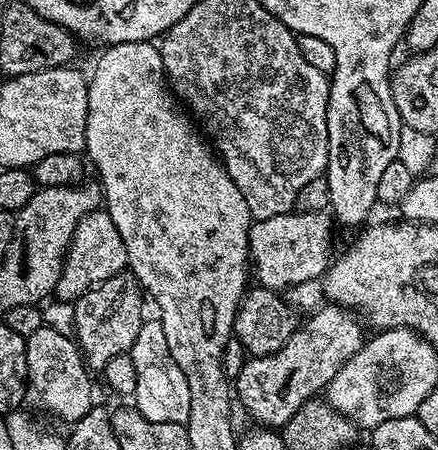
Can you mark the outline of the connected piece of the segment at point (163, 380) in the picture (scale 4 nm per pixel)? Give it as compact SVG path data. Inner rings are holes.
M143 320L140 335L136 335L136 343L132 343L129 354L136 366L136 391L132 401L140 415L152 419L152 423L185 425L190 406L188 379L184 379L184 371L176 367L176 359L172 359L172 351L168 351L168 338L164 336L161 320Z

